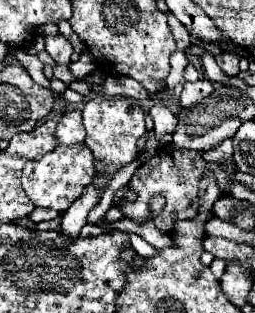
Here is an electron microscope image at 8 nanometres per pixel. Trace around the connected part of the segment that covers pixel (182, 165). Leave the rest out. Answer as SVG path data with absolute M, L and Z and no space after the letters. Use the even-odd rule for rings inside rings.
M164 145L160 147L144 165L140 165L136 169L136 173L132 175L132 179L128 181L128 189L136 193L136 201L120 201L116 203L116 207L122 211L124 217L132 219L134 223L146 223L146 221L154 221L156 229L162 233L172 233L174 231L174 223L182 221L182 219L194 219L198 215L200 209L200 179L204 173L212 173L216 177L216 183L222 191L222 195L230 195L230 179L232 175L220 165L220 163L208 163L204 159L202 151L176 151L174 145ZM162 195L166 199L164 209L152 217L150 211L150 199Z

